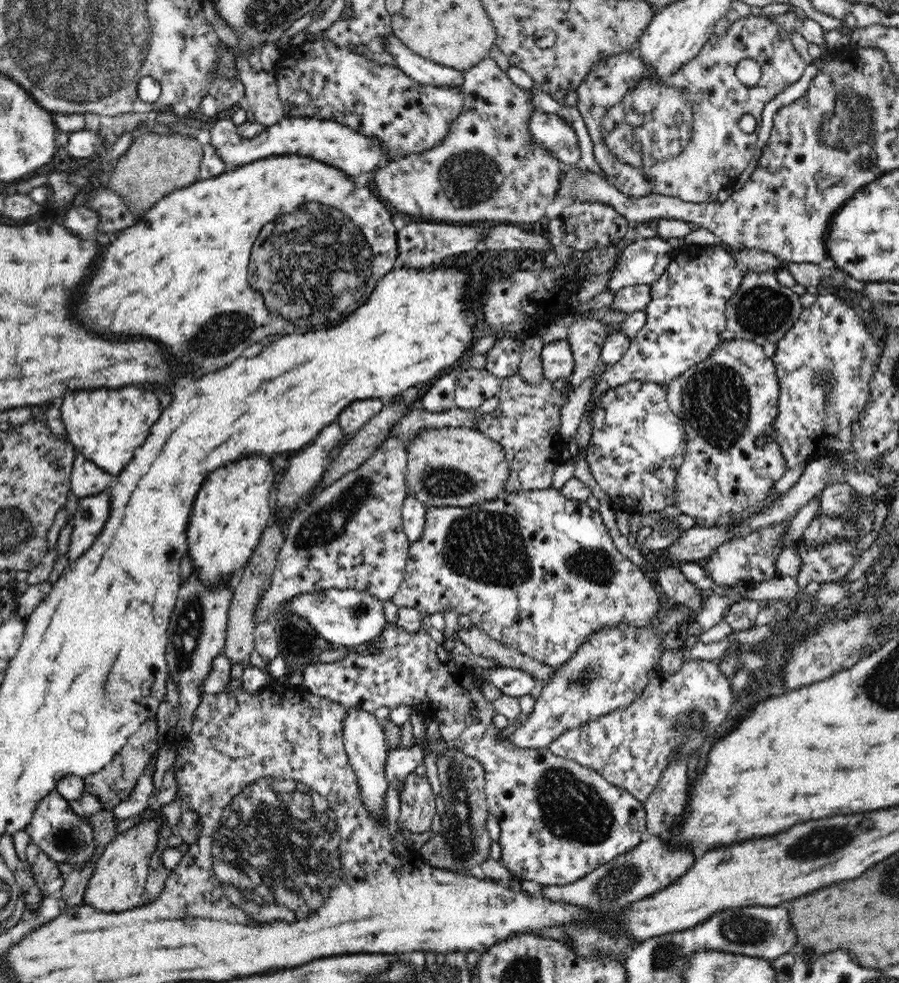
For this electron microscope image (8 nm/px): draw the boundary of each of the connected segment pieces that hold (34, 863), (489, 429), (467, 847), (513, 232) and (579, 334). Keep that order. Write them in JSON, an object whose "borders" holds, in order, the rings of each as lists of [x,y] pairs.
{"borders":[[[[29,841],[26,848],[27,862],[31,865],[33,878],[38,883],[42,895],[58,895],[64,884],[64,876],[58,870],[57,863],[50,859],[39,846]]],[[[518,372],[500,379],[498,406],[493,412],[486,413],[473,426],[478,432],[489,436],[502,445],[506,460],[509,462],[509,475],[503,484],[503,496],[516,491],[547,489],[552,487],[552,474],[565,460],[561,457],[568,448],[566,438],[560,432],[560,410],[568,403],[569,398],[554,389],[551,380],[546,377],[538,384],[529,384]]],[[[450,748],[446,755],[437,757],[436,765],[446,811],[441,827],[423,844],[421,853],[430,867],[460,873],[470,871],[490,859],[492,841],[486,824],[490,812],[484,786],[485,767],[456,748]]],[[[499,224],[490,228],[487,234],[484,233],[484,242],[482,242],[481,248],[485,250],[529,250],[532,254],[547,257],[551,252],[554,252],[553,246],[555,244],[553,242],[551,245],[551,241],[548,241],[546,237],[534,233],[534,231],[526,232],[517,227],[516,224]]],[[[576,318],[568,328],[566,341],[570,343],[574,355],[574,372],[568,377],[568,382],[574,384],[575,388],[599,365],[604,340],[610,333],[612,332],[600,320]]]]}

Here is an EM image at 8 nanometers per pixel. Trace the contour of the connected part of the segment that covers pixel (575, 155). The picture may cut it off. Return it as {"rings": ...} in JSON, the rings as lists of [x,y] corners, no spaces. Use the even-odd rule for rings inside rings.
{"rings":[[[532,112],[528,120],[530,135],[552,157],[568,166],[580,165],[580,147],[574,128],[558,114]]]}

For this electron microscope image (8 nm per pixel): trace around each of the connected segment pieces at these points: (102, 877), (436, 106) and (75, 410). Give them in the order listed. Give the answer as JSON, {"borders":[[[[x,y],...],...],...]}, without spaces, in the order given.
{"borders":[[[[154,813],[151,819],[139,821],[123,833],[118,833],[107,844],[96,862],[93,878],[88,882],[84,904],[102,912],[124,912],[142,904],[150,858],[158,848],[160,819],[156,819],[156,816],[158,813]]],[[[325,36],[289,49],[274,66],[273,73],[286,117],[332,120],[350,128],[356,128],[366,137],[382,141],[382,147],[386,149],[386,155],[392,161],[424,152],[437,145],[446,136],[450,125],[458,118],[463,105],[461,88],[420,84],[398,66],[372,62],[352,50],[336,46]]],[[[132,386],[120,390],[70,392],[60,406],[68,440],[74,444],[77,454],[84,455],[114,478],[133,458],[134,451],[145,443],[150,428],[163,411],[152,392]]]]}

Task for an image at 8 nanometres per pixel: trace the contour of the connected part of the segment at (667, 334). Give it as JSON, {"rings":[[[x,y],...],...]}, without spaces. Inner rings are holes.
{"rings":[[[723,244],[689,245],[677,249],[672,254],[671,262],[665,272],[651,286],[651,300],[646,304],[647,322],[644,327],[630,339],[630,348],[616,364],[608,366],[601,379],[610,387],[618,387],[631,380],[650,381],[660,385],[670,384],[677,376],[686,372],[694,364],[709,357],[712,349],[720,344],[720,333],[726,329],[726,303],[735,296],[736,290],[744,278],[738,269],[732,250]]]}

